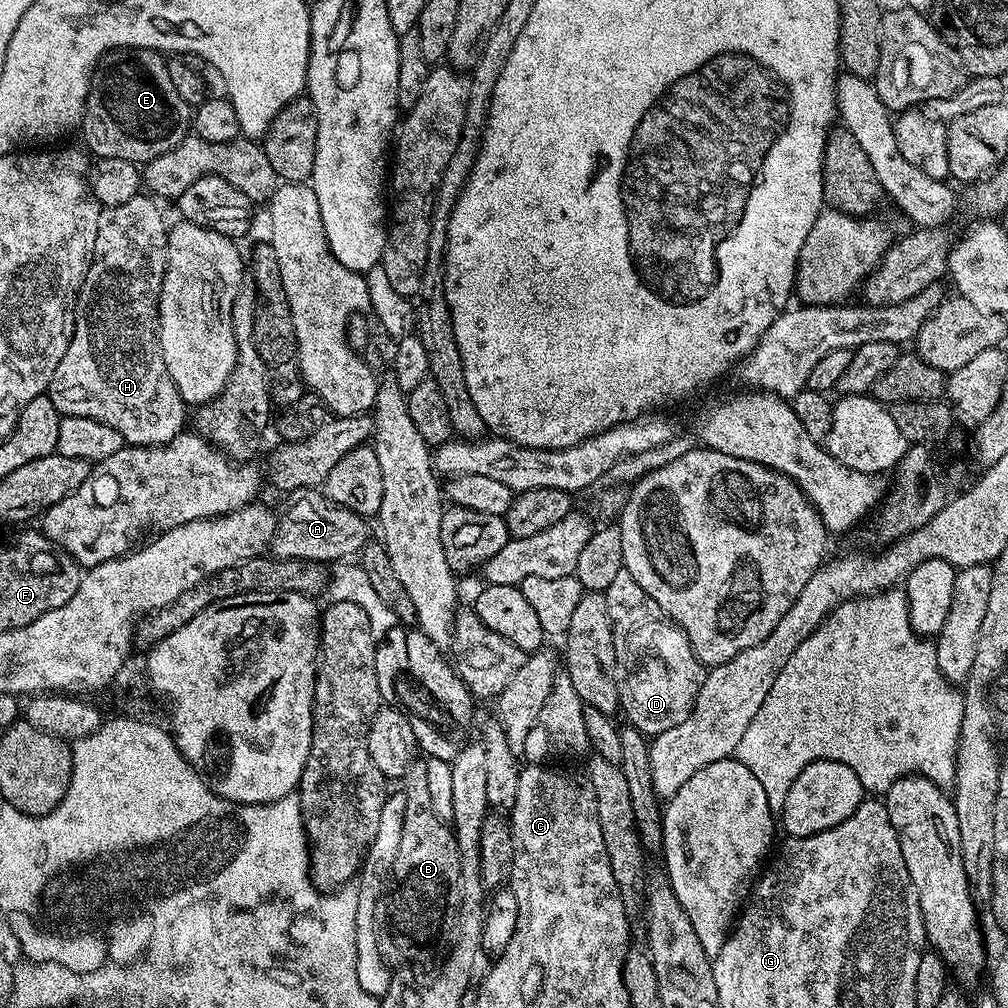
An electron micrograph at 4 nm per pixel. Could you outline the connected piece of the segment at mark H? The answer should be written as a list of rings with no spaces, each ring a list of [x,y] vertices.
[[[139,194],[128,202],[101,211],[92,260],[74,305],[76,329],[46,393],[61,417],[94,418],[120,432],[129,445],[142,448],[163,446],[186,428],[186,405],[166,370],[160,349],[160,283],[164,281],[169,225],[164,224],[164,216],[155,203],[159,204],[151,195]]]

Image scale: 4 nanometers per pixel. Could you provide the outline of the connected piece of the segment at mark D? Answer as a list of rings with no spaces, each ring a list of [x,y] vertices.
[[[619,572],[603,593],[614,630],[620,707],[625,713],[628,711],[627,719],[649,737],[686,722],[696,705],[700,683],[705,677],[688,635],[628,572]]]

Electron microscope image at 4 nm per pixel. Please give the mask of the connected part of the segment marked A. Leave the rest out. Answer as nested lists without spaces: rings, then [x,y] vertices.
[[[299,488],[287,493],[288,509],[279,513],[274,537],[275,555],[285,560],[319,560],[340,562],[351,552],[359,553],[369,542],[369,521],[349,508],[338,508],[325,498],[323,491]]]

